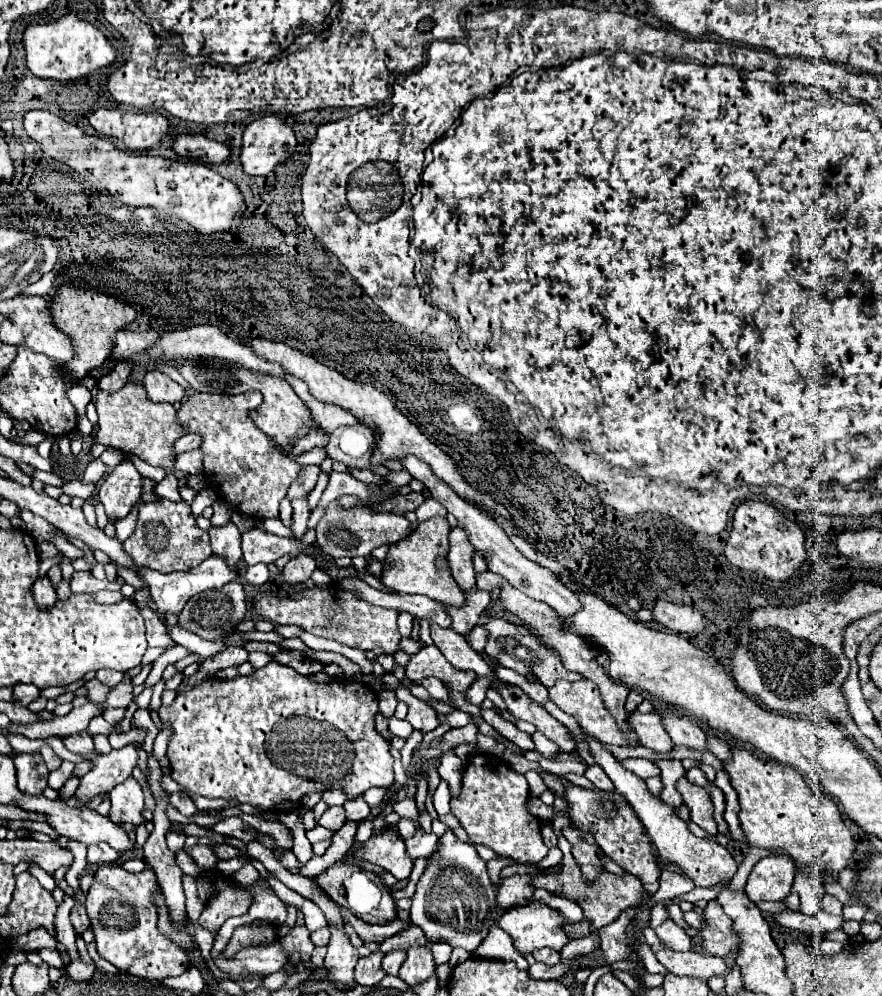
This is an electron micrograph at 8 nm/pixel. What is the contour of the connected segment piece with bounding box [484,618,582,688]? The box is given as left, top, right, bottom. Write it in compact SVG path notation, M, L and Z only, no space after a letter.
M494 618L494 620L490 620L486 624L486 630L490 632L490 636L488 636L488 644L486 644L484 652L498 658L504 668L510 668L510 670L514 670L518 674L524 674L524 676L534 674L536 680L540 684L544 684L546 688L552 688L552 684L556 680L580 680L582 678L578 672L566 670L560 656L552 648L546 648L542 644L542 640L530 628L510 624L510 622L502 620L502 618Z

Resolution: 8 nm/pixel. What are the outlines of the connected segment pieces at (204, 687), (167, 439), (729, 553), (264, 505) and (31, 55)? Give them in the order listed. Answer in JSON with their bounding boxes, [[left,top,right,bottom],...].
[[158,662,394,812],[94,382,184,502],[724,500,806,580],[178,392,300,520],[22,14,116,80]]

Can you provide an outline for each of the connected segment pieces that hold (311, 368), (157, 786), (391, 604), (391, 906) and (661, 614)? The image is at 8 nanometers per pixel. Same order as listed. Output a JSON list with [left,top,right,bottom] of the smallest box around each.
[[248,338,510,520],[142,752,186,924],[338,578,452,628],[354,888,396,924],[654,602,706,634]]

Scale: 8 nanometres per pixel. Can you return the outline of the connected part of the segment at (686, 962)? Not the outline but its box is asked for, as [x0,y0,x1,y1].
[644,928,726,980]

